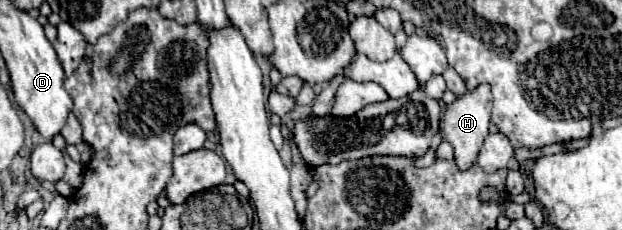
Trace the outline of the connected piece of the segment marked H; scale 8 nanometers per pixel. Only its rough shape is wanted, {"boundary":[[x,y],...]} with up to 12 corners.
{"boundary":[[490,86],[458,96],[444,112],[456,164],[476,162],[490,126]]}

